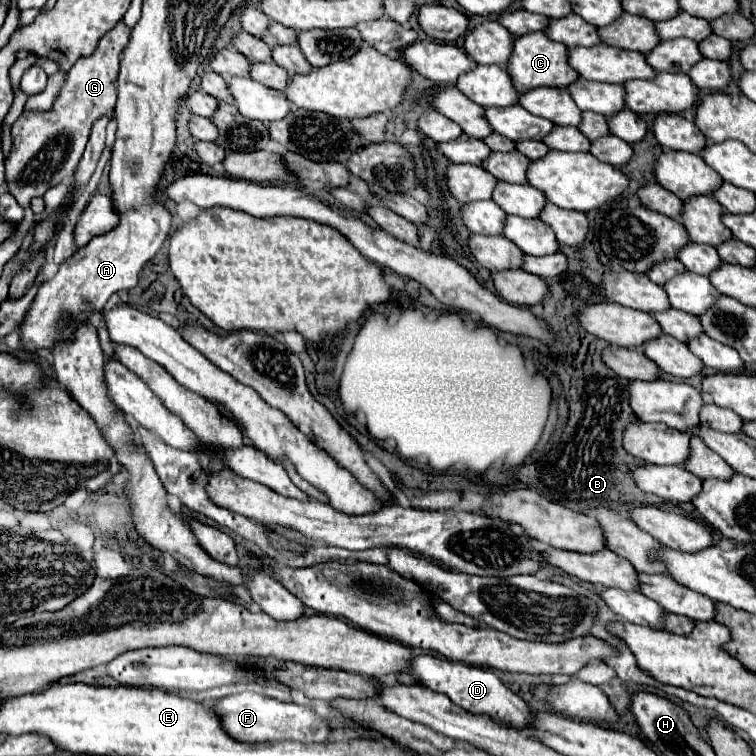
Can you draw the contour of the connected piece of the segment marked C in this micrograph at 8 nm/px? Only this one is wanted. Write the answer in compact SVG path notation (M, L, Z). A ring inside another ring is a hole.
M531 32L527 36L515 38L513 52L509 56L505 70L521 94L529 92L537 86L563 86L563 88L567 88L567 84L571 84L573 80L579 78L579 74L573 68L569 68L569 64L567 64L567 48L559 42L549 40L543 32Z

